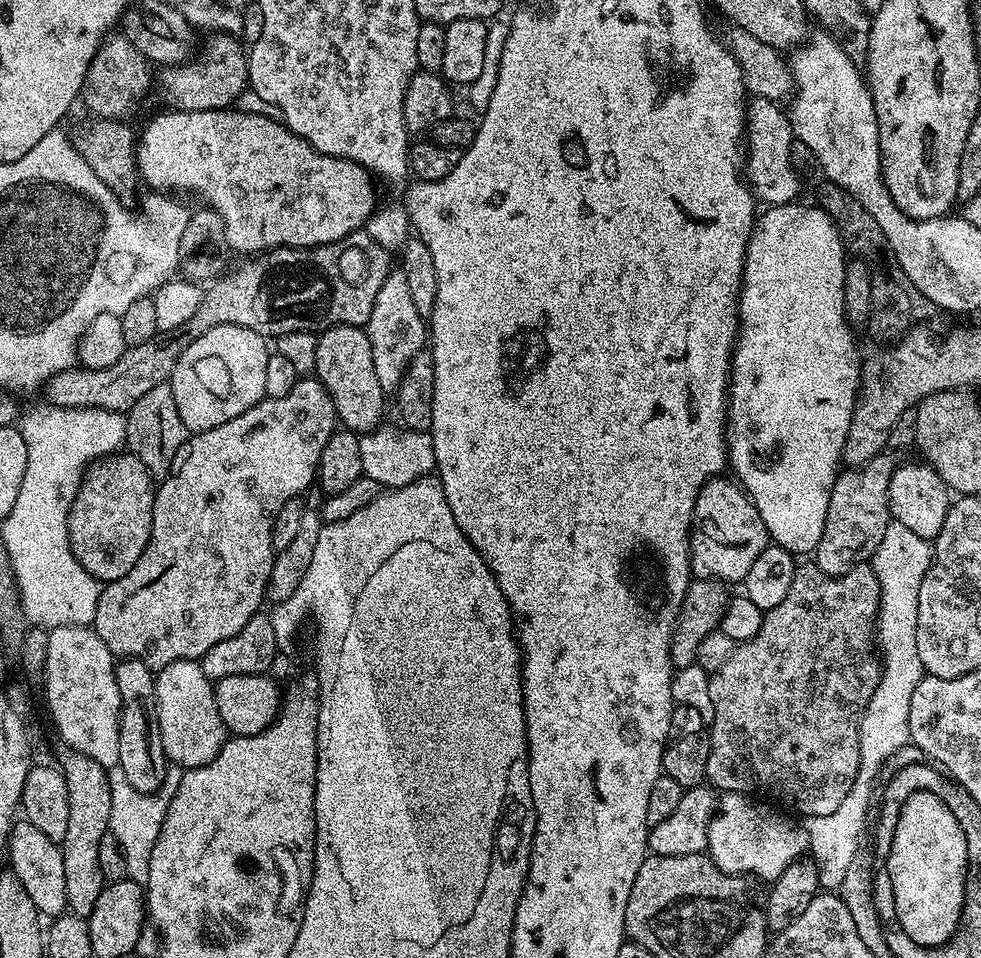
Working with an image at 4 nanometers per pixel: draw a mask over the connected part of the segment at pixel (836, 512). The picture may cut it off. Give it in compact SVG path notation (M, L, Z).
M892 454L875 456L860 468L849 467L844 470L848 472L841 471L837 475L830 494L830 506L826 510L822 542L818 542L814 553L814 563L827 576L845 576L855 564L871 561L878 542L882 542L882 534L886 534L889 523L884 512L886 516L892 475L898 466L898 460L888 455Z

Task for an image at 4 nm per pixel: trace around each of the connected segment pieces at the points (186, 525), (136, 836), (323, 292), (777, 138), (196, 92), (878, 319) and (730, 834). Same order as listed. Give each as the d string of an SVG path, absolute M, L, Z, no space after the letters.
M300 378L285 396L267 397L258 401L250 410L238 414L238 418L230 418L230 422L222 422L222 426L214 426L214 430L189 435L186 451L179 457L174 471L163 477L156 488L150 542L146 542L146 550L142 550L142 558L134 562L134 570L130 570L130 574L117 580L109 580L101 587L94 627L98 638L106 642L113 657L140 660L153 670L162 669L170 662L179 660L199 661L200 657L206 654L206 650L210 650L210 646L218 646L218 642L226 638L234 638L234 634L238 634L238 630L242 630L242 626L246 626L246 622L250 622L250 618L261 611L260 603L265 603L266 600L268 579L274 559L272 546L274 518L278 518L278 510L282 510L282 506L286 506L288 500L297 499L304 494L300 492L306 491L311 484L313 487L316 468L320 465L322 446L326 446L326 442L337 428L336 407L327 389L319 379Z
M169 767L164 774L164 783L160 785L159 794L139 792L126 782L126 778L119 774L109 775L110 782L110 822L108 830L120 843L124 852L127 879L137 882L147 881L150 874L150 854L154 850L154 842L158 842L158 834L162 830L162 822L168 813L168 801L178 790L178 782L182 775L181 769Z
M357 230L343 236L332 244L317 244L314 248L269 248L253 255L245 264L237 266L233 272L225 271L204 288L204 297L198 310L194 310L190 320L178 326L173 332L158 334L150 342L142 342L129 346L114 362L114 366L94 370L83 366L73 366L54 373L46 382L48 388L47 403L62 408L105 408L108 412L128 413L149 390L165 383L171 377L178 358L206 330L214 326L246 326L253 328L259 336L279 338L291 332L312 332L331 328L333 324L367 325L368 316L372 312L372 298L375 292L382 290L382 282L386 282L389 272L393 271L394 260L389 249L383 248L368 237L367 231Z
M752 96L746 104L746 159L742 168L748 186L761 205L791 204L800 192L801 173L790 162L792 123L777 101Z
M212 34L202 44L200 60L174 64L159 73L158 88L164 91L164 100L169 109L178 112L201 112L235 105L248 83L248 52L245 45L232 34Z
M825 183L825 188L820 192L819 207L834 222L834 226L840 231L840 238L844 242L845 249L853 257L866 262L870 272L870 314L866 325L869 332L876 340L888 340L884 342L895 342L909 331L913 326L919 325L934 312L934 305L925 298L922 290L906 278L906 270L898 266L898 258L894 250L888 244L886 234L882 234L882 226L870 218L870 210L858 202L846 190L842 190L837 184Z
M742 792L723 793L708 824L706 852L724 872L747 874L757 881L771 882L801 855L800 840L796 837L795 826L783 816L783 811L759 802L764 803Z

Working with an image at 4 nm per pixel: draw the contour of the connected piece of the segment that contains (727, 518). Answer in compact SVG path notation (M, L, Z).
M710 478L700 487L688 541L688 558L692 562L693 577L740 582L750 570L754 558L758 558L770 543L770 537L748 493L739 483L724 479Z

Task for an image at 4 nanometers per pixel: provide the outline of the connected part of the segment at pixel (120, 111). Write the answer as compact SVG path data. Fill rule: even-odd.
M112 34L100 45L100 49L94 54L94 58L88 67L88 73L84 79L82 104L85 104L93 113L93 117L101 120L127 121L128 116L136 112L140 99L148 92L148 87L153 87L153 65L123 34Z

